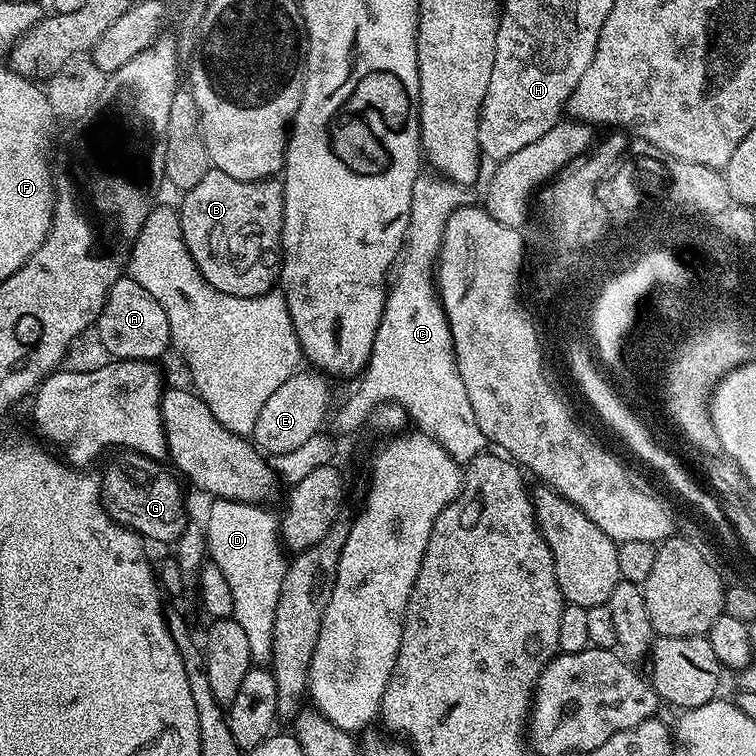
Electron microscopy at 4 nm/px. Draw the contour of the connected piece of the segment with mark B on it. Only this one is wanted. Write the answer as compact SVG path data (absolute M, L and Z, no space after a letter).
M209 167L206 174L193 188L183 193L184 201L178 204L182 238L190 258L198 266L202 278L222 290L222 294L235 296L263 296L273 291L280 279L280 262L282 253L282 222L284 221L284 185L279 179L235 180L222 170Z

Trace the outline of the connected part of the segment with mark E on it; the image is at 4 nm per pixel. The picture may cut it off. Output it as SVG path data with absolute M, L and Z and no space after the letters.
M297 370L290 378L286 378L286 382L282 382L282 386L270 394L266 406L262 406L258 414L251 439L255 447L269 457L288 456L298 451L303 444L311 445L316 433L325 427L329 419L333 407L329 377L319 370L304 371Z

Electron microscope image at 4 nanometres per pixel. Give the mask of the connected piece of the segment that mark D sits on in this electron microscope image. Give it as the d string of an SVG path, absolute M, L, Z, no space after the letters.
M237 500L211 501L206 523L207 555L211 563L222 570L234 597L231 619L242 626L250 645L252 663L264 666L272 659L274 638L274 610L278 610L278 594L286 567L286 552L280 539L280 522L277 513L260 508L259 503L243 504Z

